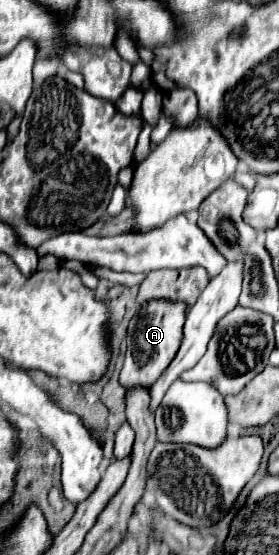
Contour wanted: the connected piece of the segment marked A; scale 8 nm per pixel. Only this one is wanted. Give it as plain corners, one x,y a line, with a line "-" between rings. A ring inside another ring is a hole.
150,301
148,305
142,305
138,309
138,315
128,325
128,335
126,335
128,351
126,351
124,369
120,373
120,385
126,391
136,389
136,387
150,391
150,387
156,383
156,379
166,371
166,367
176,357
176,351
180,349
184,317
186,317
184,303

